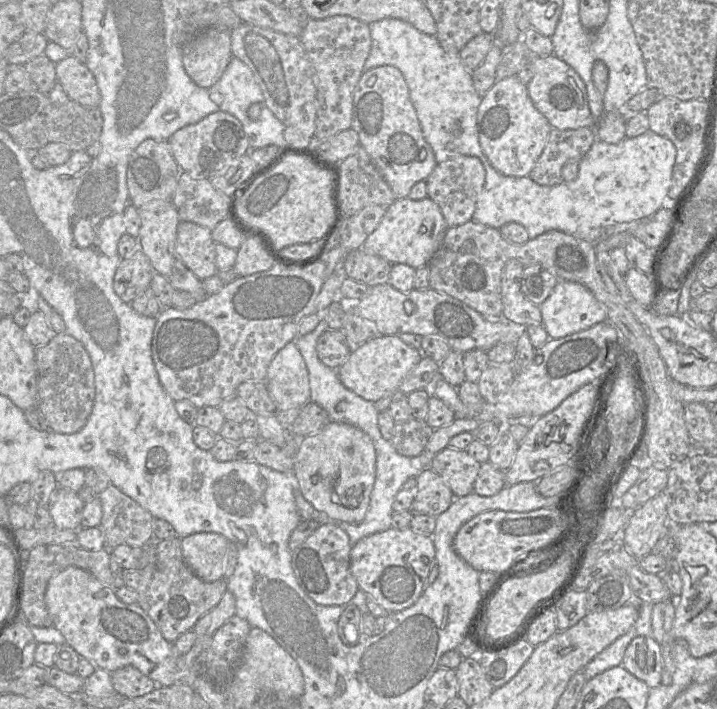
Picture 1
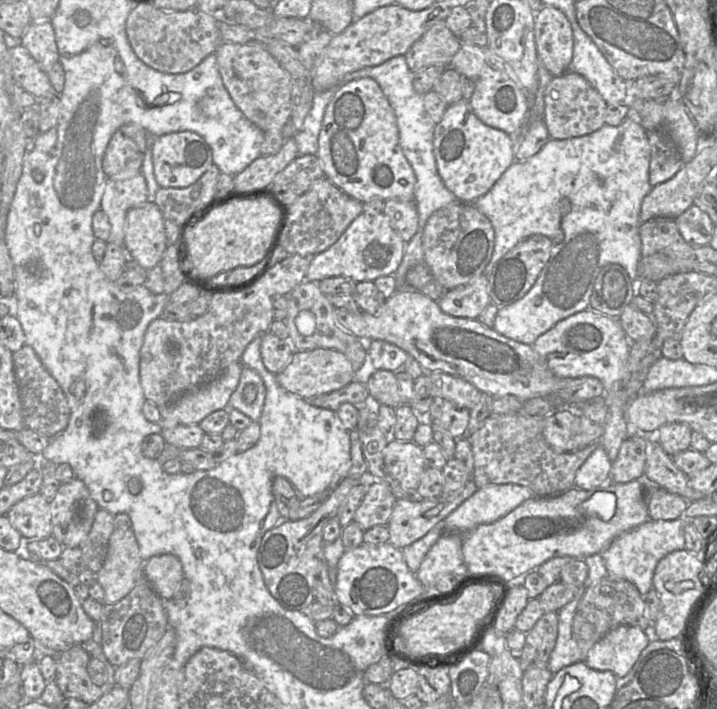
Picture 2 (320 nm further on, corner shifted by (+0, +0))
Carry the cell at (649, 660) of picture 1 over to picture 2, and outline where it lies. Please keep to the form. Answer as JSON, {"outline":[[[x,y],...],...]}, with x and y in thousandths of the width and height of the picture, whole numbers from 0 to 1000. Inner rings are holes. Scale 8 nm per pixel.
{"outline":[[[865,882],[845,893],[820,918],[816,935],[833,946],[851,946],[861,956],[873,953],[907,907],[897,887]]]}

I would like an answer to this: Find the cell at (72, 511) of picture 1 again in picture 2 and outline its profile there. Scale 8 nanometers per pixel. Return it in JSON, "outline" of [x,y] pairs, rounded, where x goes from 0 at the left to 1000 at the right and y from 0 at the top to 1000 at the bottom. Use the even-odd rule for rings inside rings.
{"outline":[[[56,695],[39,700],[20,711],[8,728],[31,757],[61,760],[73,756],[70,705]]]}

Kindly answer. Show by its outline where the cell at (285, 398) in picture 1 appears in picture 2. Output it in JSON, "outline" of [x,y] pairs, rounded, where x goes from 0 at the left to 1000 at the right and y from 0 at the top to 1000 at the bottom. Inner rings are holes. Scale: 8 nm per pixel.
{"outline":[[[340,518],[332,544],[321,559],[317,575],[333,578],[353,595],[361,594],[370,560],[371,547],[363,529],[356,522]]]}

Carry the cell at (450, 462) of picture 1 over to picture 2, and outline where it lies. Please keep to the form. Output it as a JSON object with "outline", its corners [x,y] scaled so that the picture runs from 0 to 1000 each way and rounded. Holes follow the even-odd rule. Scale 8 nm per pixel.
{"outline":[[[545,619],[534,636],[537,664],[561,688],[579,694],[596,661],[590,630]]]}

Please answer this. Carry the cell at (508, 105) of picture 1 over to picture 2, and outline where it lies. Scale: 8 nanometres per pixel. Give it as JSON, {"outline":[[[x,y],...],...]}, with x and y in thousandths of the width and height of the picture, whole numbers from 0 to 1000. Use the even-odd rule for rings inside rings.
{"outline":[[[654,141],[625,150],[605,182],[604,216],[622,265],[640,285],[653,288],[678,274],[718,227],[710,189],[675,175],[660,158]]]}

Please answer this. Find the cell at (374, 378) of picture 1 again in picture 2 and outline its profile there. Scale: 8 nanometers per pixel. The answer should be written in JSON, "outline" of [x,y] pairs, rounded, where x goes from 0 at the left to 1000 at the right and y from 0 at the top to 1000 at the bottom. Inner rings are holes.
{"outline":[[[441,491],[411,496],[404,513],[385,528],[385,536],[399,551],[428,564],[488,542],[494,529],[491,515],[480,499],[464,492]]]}

